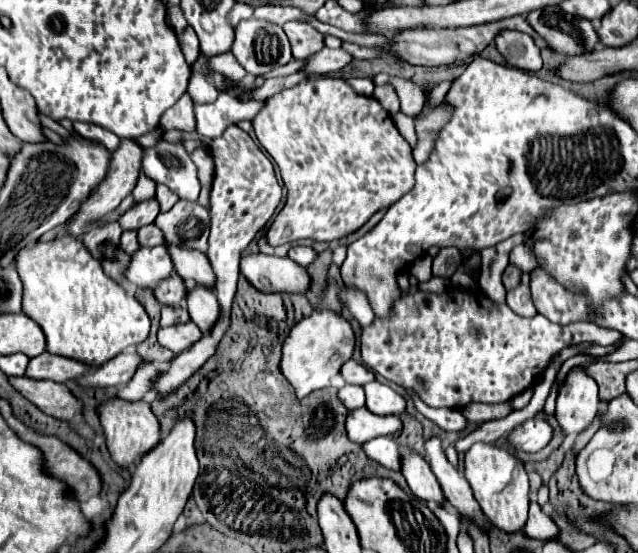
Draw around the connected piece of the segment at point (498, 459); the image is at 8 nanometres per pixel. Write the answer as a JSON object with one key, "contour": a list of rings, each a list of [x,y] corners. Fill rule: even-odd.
{"contour":[[[477,443],[465,453],[465,479],[469,481],[481,511],[497,529],[505,533],[517,533],[523,529],[529,509],[529,479],[517,457],[493,443]]]}

